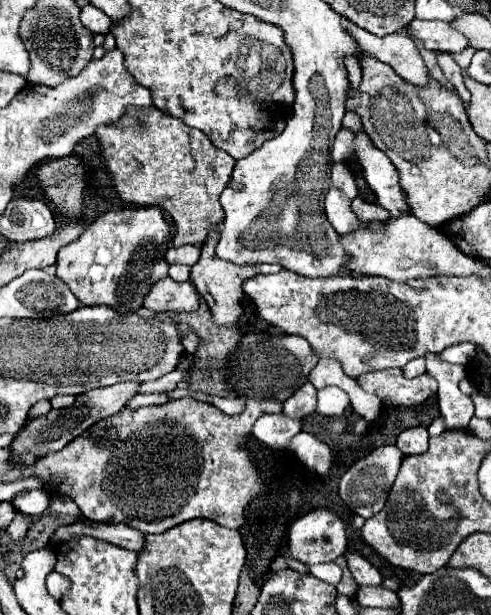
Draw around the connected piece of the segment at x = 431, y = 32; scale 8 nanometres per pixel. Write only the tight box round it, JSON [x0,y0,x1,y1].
[407,20,469,52]

